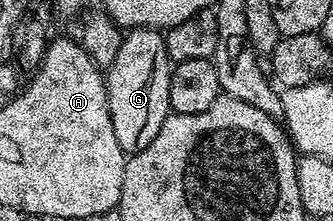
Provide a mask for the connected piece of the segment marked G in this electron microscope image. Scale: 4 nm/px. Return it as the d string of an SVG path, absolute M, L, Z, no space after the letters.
M160 29L128 30L122 36L122 45L104 78L111 123L115 139L119 139L119 147L126 155L143 151L143 147L147 147L147 143L159 135L159 127L163 127L171 112L171 62L164 32Z

